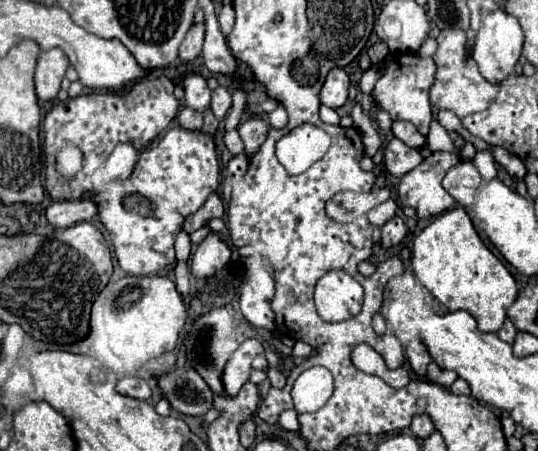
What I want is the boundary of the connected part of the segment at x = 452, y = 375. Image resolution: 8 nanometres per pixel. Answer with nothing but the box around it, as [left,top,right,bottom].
[428,362,458,386]

